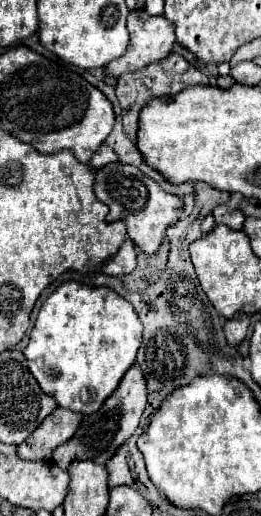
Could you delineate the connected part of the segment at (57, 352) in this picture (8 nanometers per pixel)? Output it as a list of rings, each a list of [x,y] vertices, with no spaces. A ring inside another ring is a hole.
[[[66,281],[44,301],[24,355],[28,369],[44,393],[52,395],[60,407],[88,415],[98,411],[106,397],[118,387],[122,375],[134,363],[140,343],[142,323],[130,301],[108,287],[92,287],[78,281]]]

